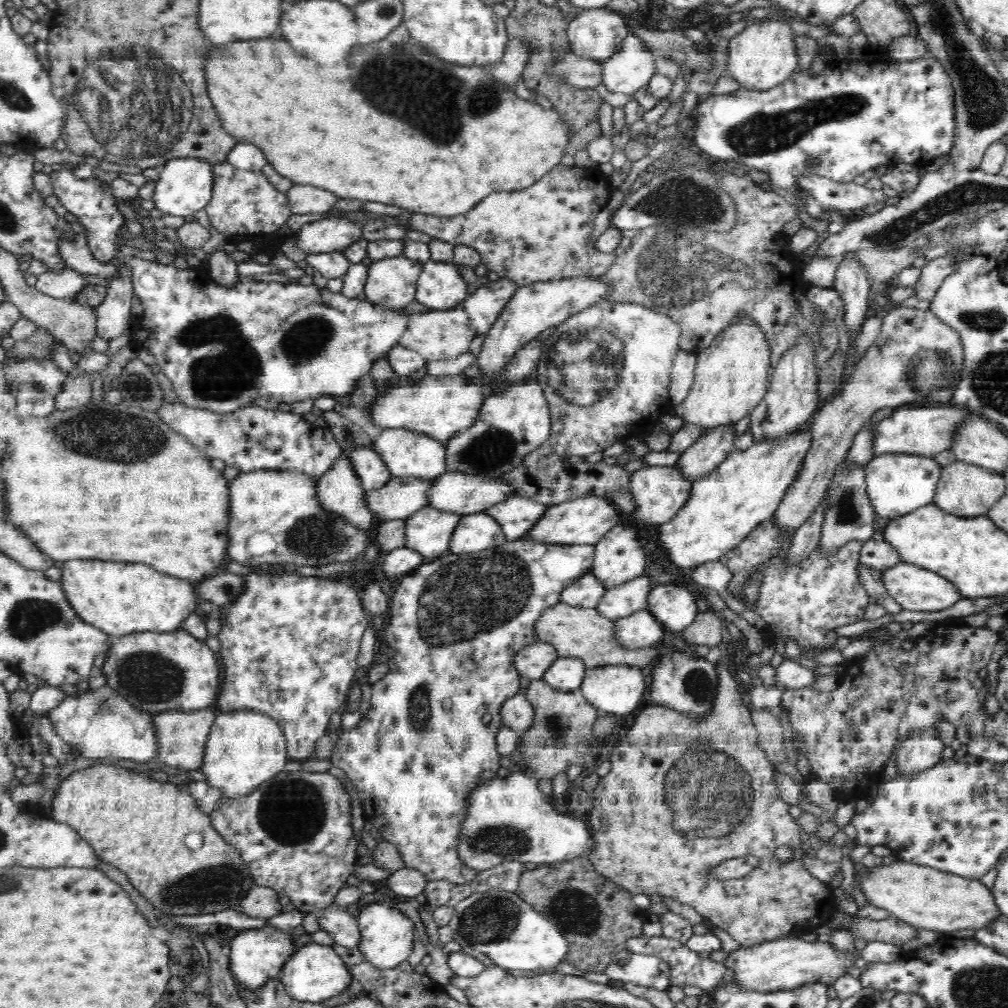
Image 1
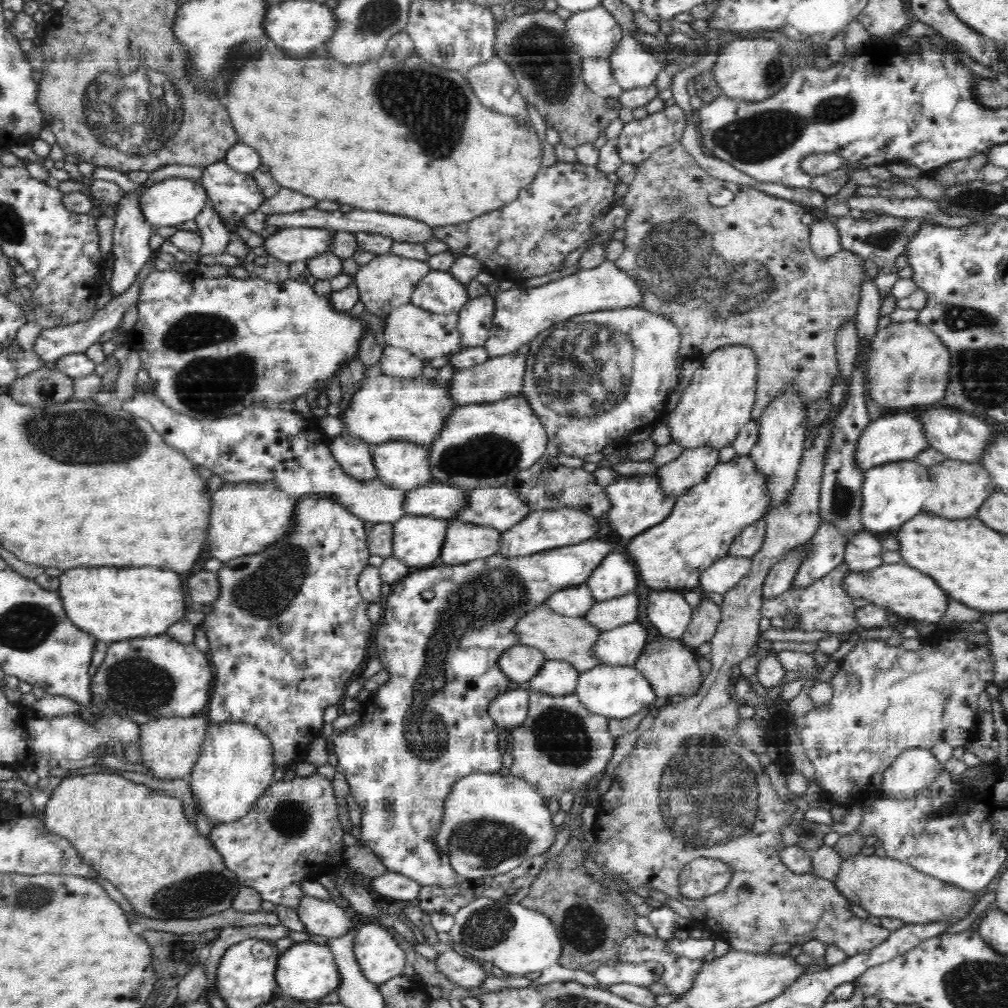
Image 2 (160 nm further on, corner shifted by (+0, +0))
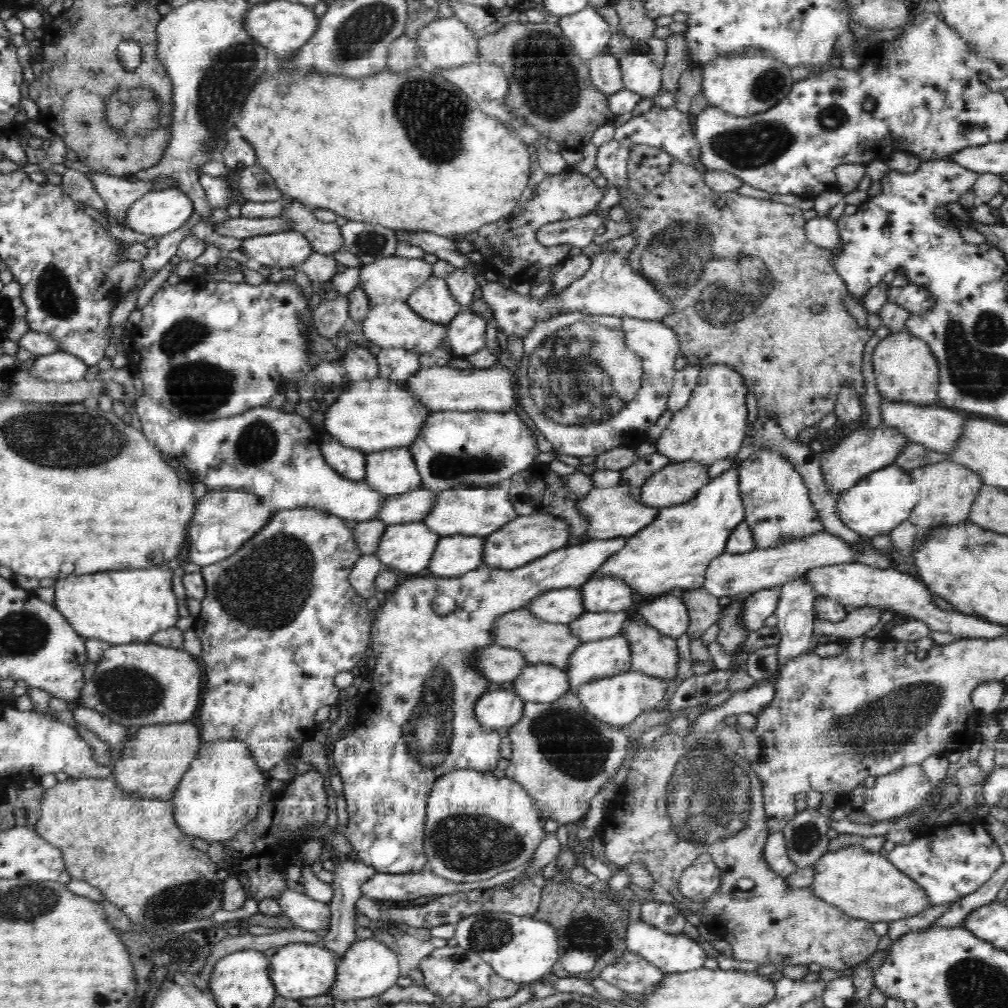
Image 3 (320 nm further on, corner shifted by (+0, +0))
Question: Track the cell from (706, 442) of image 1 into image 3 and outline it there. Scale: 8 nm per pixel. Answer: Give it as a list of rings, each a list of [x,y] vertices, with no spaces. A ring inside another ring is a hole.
[[[702,462],[670,463],[648,477],[641,486],[641,498],[648,506],[666,508],[694,498],[709,480],[708,466]]]

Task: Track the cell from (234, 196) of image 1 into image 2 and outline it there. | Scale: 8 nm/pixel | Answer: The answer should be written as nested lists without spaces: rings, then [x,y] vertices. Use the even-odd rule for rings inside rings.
[[[225,161],[206,166],[201,183],[211,204],[218,206],[222,222],[240,222],[267,201],[251,174],[234,170]]]

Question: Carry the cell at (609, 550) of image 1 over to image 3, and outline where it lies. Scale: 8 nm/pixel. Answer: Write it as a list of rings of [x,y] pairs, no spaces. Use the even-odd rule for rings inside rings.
[[[600,574],[580,587],[585,612],[632,611],[633,590],[619,575]]]

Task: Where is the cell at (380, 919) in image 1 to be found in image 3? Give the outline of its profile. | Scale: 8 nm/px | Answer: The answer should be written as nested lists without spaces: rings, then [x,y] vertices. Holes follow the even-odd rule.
[[[366,935],[354,941],[341,956],[337,970],[335,982],[327,992],[333,1000],[360,1000],[360,998],[380,995],[394,986],[400,976],[398,958],[394,952],[388,950],[386,945],[380,944],[380,941],[368,938]]]

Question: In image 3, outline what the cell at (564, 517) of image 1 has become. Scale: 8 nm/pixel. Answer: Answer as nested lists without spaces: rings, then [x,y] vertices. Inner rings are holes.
[[[542,513],[517,516],[486,537],[481,565],[498,566],[500,570],[514,570],[549,552],[566,547],[569,540],[570,531],[567,522],[556,516]]]

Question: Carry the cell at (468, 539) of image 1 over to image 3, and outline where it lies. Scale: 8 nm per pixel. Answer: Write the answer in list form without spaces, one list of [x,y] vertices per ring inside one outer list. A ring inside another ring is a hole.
[[[454,534],[437,542],[426,571],[432,576],[452,578],[481,566],[486,537]]]

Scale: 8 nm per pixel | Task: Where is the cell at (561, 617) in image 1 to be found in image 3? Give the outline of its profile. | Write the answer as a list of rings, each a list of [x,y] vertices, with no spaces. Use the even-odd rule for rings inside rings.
[[[525,608],[503,614],[494,626],[495,645],[520,651],[529,665],[539,663],[566,670],[571,665],[571,656],[582,646],[583,640],[576,638],[569,624],[544,622],[534,618]]]

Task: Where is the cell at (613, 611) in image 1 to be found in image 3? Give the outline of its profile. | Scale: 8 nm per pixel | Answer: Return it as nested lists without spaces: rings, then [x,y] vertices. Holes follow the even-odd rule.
[[[626,610],[584,612],[569,623],[569,626],[575,637],[582,639],[583,643],[600,641],[602,638],[618,634],[626,624],[629,612]]]

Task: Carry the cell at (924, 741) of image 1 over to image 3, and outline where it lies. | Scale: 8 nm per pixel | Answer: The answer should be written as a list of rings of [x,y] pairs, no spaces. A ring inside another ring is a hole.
[[[910,764],[906,768],[898,768],[890,774],[879,776],[875,786],[866,792],[866,802],[862,806],[862,812],[866,812],[874,822],[878,823],[911,812],[926,802],[928,794],[932,793],[933,787],[924,774],[920,764]]]

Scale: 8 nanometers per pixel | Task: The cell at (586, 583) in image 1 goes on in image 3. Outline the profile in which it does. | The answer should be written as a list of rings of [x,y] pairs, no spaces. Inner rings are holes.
[[[580,587],[549,590],[540,594],[525,609],[544,622],[569,624],[585,612]]]

